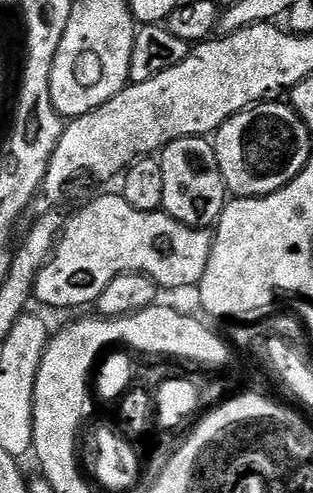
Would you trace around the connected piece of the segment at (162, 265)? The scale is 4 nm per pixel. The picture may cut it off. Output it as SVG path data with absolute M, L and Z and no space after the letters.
M120 193L100 195L66 219L50 258L36 274L35 302L48 307L92 305L115 278L126 274L144 275L160 289L195 288L206 273L212 240L207 230L182 225L163 210L139 211L126 205Z

